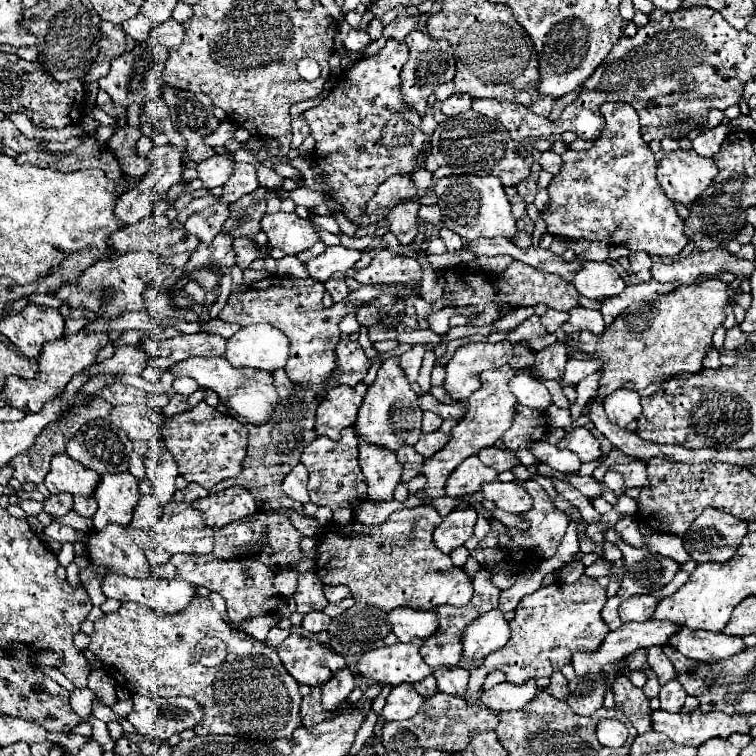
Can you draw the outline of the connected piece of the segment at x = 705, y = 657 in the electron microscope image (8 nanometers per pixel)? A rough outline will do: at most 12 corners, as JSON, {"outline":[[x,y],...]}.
{"outline":[[683,627],[667,645],[689,659],[727,659],[745,647],[741,637]]}

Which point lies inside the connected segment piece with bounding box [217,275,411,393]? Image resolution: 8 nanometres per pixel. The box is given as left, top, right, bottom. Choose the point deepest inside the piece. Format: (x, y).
(293, 305)

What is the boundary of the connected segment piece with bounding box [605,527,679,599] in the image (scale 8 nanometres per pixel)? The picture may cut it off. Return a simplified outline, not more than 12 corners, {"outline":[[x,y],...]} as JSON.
{"outline":[[613,531],[605,539],[623,551],[631,567],[619,595],[659,591],[679,565],[645,549],[629,547]]}

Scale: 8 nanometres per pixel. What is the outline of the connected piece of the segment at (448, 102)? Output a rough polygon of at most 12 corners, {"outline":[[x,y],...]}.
{"outline":[[455,93],[441,103],[441,111],[451,117],[471,107],[471,97]]}

